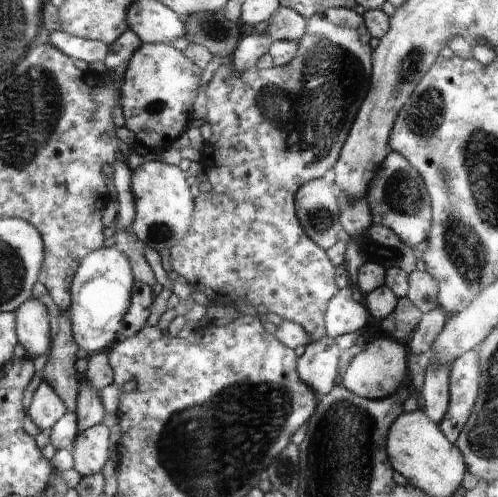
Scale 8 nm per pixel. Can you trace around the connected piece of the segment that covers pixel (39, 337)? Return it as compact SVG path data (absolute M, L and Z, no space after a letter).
M32 297L18 310L18 336L32 358L50 354L52 340L51 311L42 300Z

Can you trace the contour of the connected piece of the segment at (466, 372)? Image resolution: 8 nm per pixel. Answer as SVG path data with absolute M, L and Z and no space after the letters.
M472 349L463 356L451 362L449 380L450 404L446 416L440 420L439 427L450 441L456 442L458 435L478 400L480 392L480 362L478 362L478 350Z

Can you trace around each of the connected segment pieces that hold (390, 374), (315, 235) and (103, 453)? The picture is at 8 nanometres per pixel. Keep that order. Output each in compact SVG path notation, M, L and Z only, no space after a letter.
M376 336L360 354L352 358L342 376L341 384L360 397L380 400L394 394L404 378L406 378L406 348L400 346L400 341L396 339L390 340L388 336Z
M325 177L317 178L300 186L296 191L296 206L300 206L300 222L304 222L304 230L324 250L328 250L344 236L339 219L339 191L333 181Z
M100 422L76 438L70 451L74 458L74 467L83 477L100 474L110 460L110 448L110 428Z

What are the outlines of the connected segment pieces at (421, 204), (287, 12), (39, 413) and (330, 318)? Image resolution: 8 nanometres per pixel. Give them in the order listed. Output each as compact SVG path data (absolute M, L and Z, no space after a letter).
M390 150L382 168L379 169L378 176L371 182L365 198L369 204L373 224L388 227L410 248L415 249L431 236L431 196L422 175L403 154Z
M279 6L263 25L270 42L299 42L307 28L307 20L292 8Z
M48 382L45 383L47 384L42 384L40 390L36 392L32 408L30 408L30 414L34 418L33 422L38 424L42 428L41 430L53 429L69 413L67 403L57 390Z
M350 286L340 289L329 301L324 313L325 332L332 339L358 332L368 324L368 312L352 298Z

